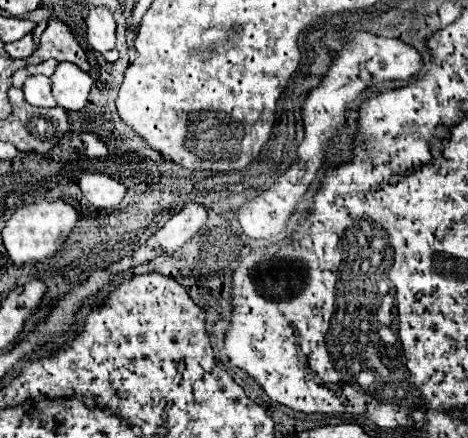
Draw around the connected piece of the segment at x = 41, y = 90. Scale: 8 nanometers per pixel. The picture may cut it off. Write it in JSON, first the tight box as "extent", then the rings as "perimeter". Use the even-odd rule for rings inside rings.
{"extent":[23,76,55,108],"perimeter":[[[29,76],[23,84],[23,94],[25,100],[33,106],[43,106],[43,108],[51,108],[55,106],[55,98],[51,94],[51,80],[47,76]]]}

